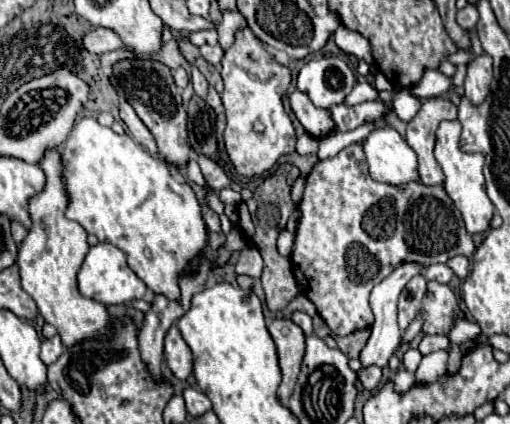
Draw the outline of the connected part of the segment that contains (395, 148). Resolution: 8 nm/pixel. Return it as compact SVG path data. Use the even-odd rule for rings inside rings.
M390 125L372 131L364 143L370 177L380 183L404 187L418 181L418 159L408 143Z

